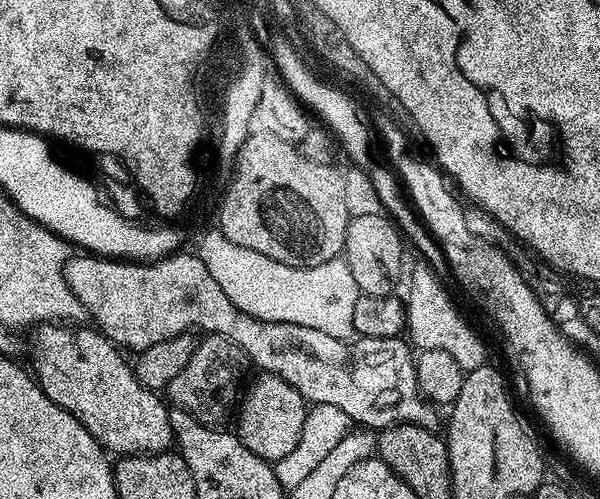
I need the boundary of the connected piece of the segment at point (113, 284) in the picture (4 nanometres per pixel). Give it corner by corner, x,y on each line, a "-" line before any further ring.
184,252
169,253
158,261
147,263
109,259
103,255
72,255
64,265
64,278
70,291
74,291
74,295
82,303
85,314
96,320
93,321
95,328
110,338
112,344
121,350
141,351
153,347
154,343
171,341
173,337
179,337
182,333
201,329
201,334
230,339
242,350
251,364
253,361
260,371
272,373
290,383
290,387
302,394
305,402
342,407
349,422
357,426
373,431
405,423
420,425
423,429
437,428
437,406
427,400
420,390
416,378
414,349
403,336
360,337
353,341
339,341
334,339
334,335
326,335
326,331
314,331
314,327
254,319
254,315
246,315
246,311
230,303
226,291
218,287
214,275
206,271
206,263
202,263
202,259
195,252

